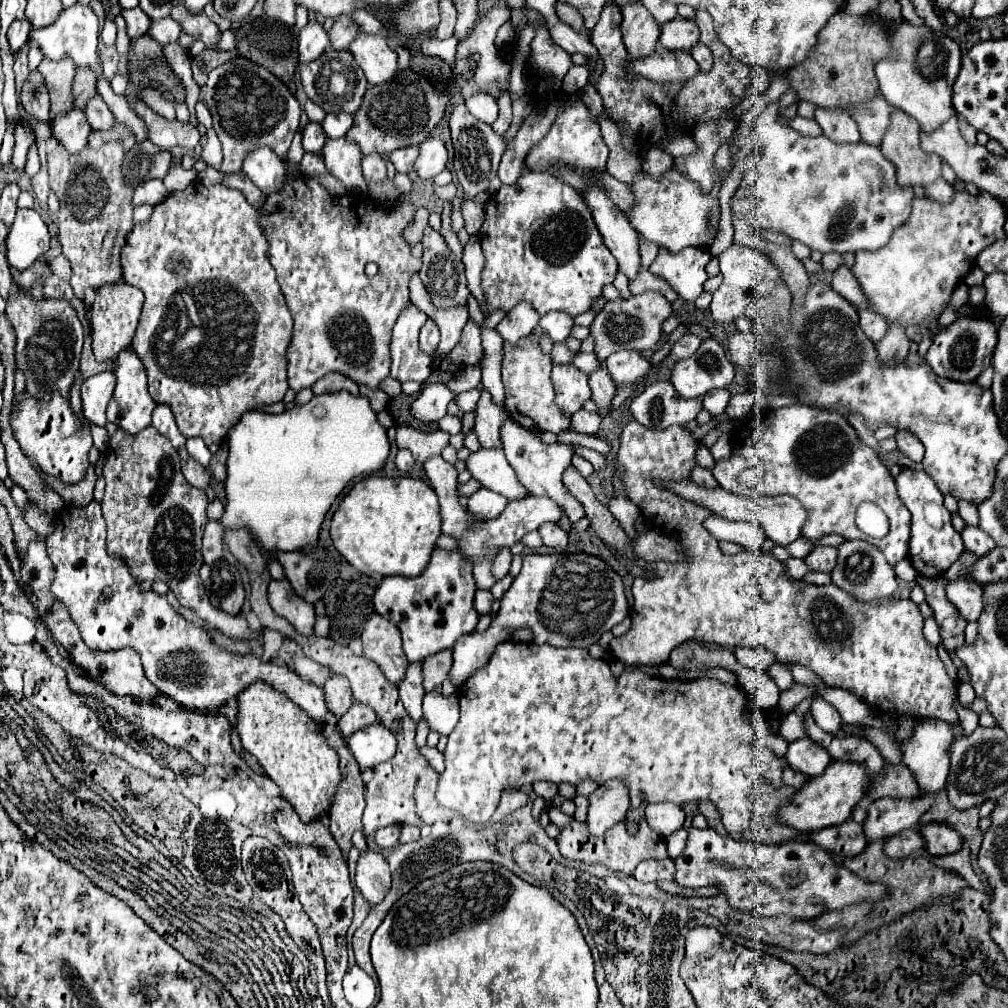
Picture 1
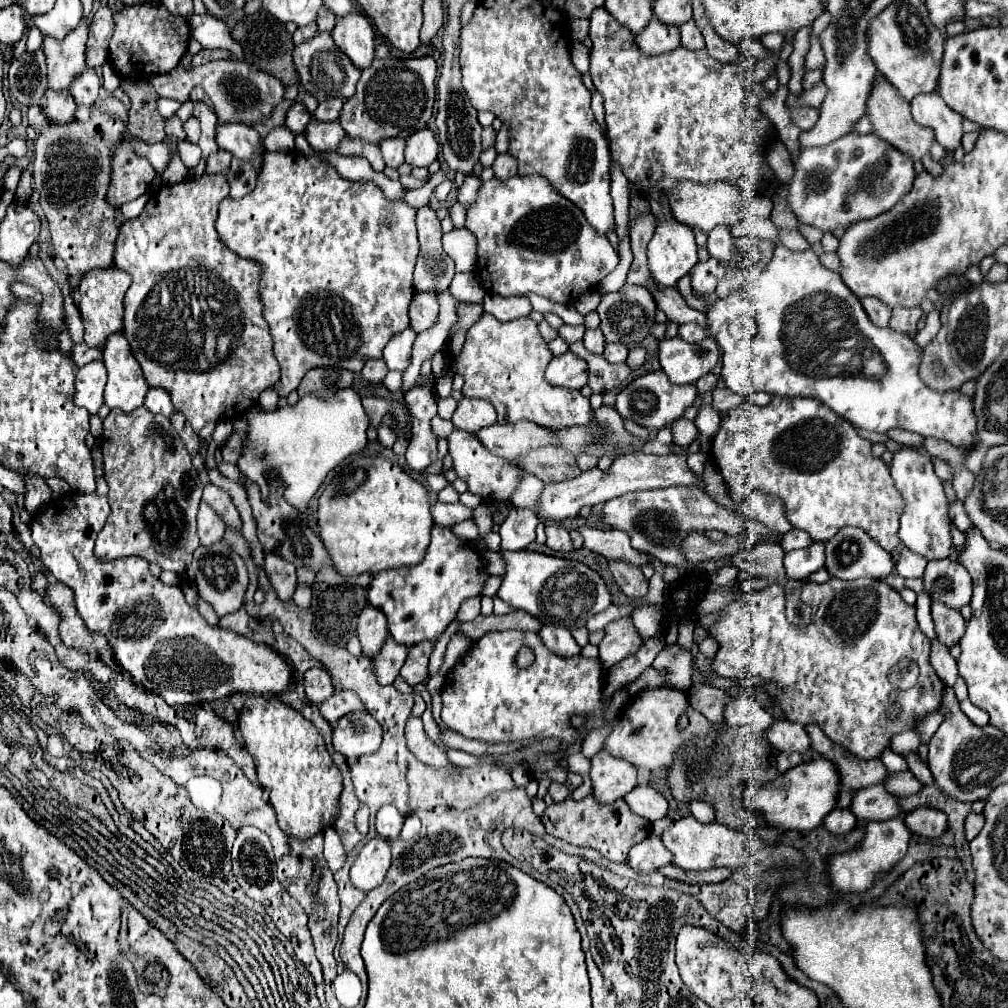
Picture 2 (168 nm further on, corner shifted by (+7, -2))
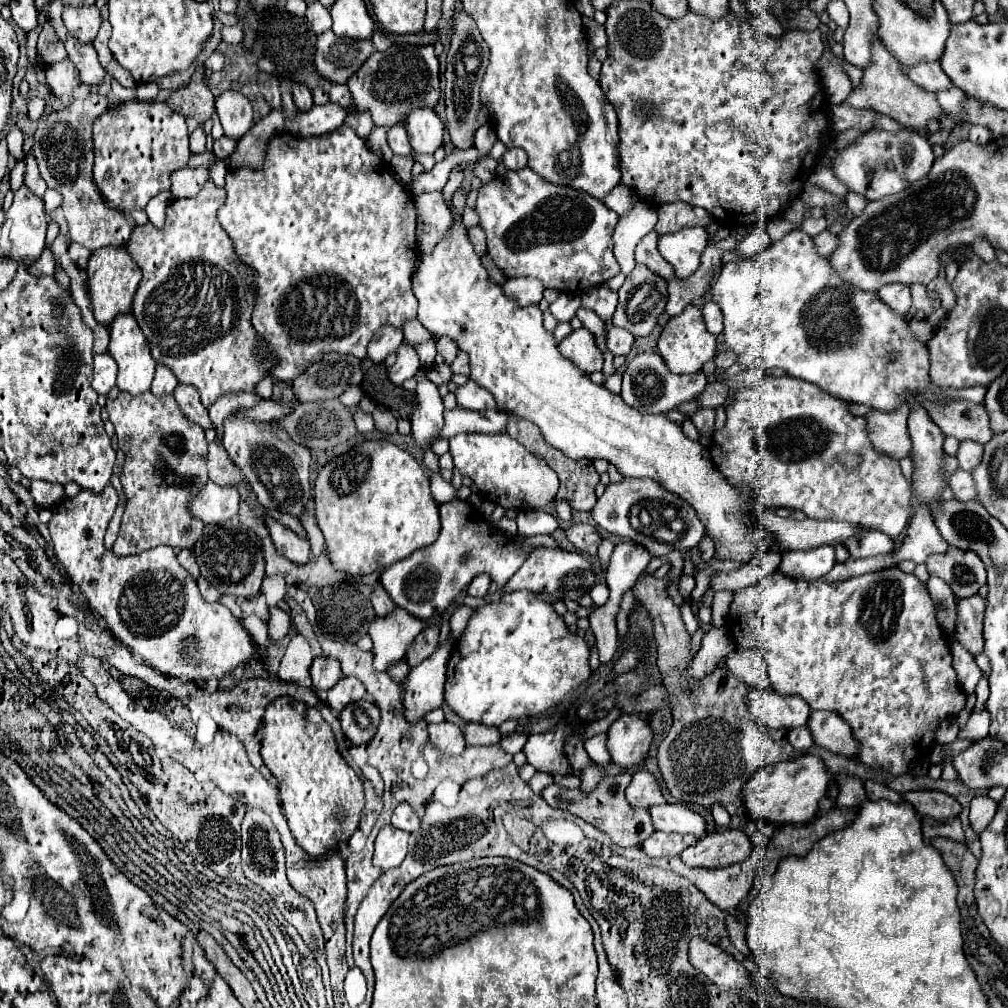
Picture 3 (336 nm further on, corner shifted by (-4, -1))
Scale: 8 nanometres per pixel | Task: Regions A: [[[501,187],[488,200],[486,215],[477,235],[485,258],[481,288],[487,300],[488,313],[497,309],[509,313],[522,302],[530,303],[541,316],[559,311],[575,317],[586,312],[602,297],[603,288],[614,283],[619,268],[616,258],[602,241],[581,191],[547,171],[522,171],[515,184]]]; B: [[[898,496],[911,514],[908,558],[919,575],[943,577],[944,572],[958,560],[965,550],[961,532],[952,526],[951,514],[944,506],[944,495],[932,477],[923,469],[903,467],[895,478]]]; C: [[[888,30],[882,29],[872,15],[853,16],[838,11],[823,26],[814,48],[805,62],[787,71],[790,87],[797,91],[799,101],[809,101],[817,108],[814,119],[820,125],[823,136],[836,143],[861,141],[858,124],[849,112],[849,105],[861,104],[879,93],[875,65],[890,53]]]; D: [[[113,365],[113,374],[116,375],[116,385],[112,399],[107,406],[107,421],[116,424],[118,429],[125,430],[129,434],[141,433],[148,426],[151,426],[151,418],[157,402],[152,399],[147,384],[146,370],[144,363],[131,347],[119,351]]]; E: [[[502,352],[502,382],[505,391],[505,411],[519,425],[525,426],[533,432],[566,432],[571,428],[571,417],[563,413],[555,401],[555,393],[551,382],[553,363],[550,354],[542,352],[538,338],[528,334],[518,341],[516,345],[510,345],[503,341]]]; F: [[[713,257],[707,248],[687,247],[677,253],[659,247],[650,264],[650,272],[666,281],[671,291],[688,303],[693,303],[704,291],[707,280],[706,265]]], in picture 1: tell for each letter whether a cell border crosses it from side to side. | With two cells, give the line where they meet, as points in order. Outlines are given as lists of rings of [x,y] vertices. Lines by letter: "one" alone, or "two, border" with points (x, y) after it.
A: one
B: one
C: two, border (817, 107), (845, 108), (848, 111)
D: one
E: one
F: one

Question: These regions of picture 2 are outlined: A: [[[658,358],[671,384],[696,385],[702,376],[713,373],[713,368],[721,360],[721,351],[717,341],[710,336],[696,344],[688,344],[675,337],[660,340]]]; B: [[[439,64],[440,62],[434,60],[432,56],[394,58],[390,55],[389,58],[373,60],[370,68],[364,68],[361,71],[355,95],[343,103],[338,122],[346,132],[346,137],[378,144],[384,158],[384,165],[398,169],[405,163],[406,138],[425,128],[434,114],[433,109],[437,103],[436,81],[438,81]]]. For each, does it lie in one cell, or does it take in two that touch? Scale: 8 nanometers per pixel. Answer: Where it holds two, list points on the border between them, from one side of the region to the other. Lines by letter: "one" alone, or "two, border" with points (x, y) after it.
A: one
B: two, border (405, 139), (388, 138), (383, 139), (378, 144)

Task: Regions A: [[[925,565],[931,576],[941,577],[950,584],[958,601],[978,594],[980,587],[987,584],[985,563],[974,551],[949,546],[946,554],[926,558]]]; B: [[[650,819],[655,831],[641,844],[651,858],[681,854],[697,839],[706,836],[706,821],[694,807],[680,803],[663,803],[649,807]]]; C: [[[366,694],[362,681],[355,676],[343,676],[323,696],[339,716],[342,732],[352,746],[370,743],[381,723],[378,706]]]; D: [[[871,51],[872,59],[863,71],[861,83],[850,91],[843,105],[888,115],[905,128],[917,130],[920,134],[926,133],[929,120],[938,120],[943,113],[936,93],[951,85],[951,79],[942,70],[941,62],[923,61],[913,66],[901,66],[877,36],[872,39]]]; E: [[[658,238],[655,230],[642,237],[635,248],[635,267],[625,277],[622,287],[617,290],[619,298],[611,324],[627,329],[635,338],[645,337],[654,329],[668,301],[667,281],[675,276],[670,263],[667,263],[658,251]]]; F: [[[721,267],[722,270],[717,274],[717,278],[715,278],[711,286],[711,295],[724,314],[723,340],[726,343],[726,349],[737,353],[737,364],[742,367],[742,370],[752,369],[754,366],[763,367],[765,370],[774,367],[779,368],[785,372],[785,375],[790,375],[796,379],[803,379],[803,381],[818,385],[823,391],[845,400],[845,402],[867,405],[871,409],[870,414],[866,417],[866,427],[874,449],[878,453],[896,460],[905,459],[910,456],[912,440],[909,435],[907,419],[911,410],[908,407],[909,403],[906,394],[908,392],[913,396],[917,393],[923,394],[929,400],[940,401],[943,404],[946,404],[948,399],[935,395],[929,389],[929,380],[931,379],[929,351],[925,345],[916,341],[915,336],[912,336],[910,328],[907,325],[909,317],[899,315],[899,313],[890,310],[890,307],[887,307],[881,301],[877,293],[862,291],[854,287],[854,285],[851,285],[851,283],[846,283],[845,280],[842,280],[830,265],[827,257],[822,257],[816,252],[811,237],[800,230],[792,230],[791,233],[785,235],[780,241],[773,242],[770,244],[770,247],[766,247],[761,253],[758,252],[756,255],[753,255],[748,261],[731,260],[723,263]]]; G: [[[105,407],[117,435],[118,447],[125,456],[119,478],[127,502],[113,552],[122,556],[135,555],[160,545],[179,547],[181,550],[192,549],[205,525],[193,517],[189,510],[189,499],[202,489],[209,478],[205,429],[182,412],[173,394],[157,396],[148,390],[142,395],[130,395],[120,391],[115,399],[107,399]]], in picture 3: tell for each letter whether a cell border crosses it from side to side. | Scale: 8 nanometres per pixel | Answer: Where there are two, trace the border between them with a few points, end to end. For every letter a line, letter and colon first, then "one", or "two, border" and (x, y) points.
A: one
B: two, border (655, 830), (692, 833), (697, 838)
C: two, border (365, 697), (363, 696), (358, 700), (351, 701), (337, 714)
D: two, border (902, 66), (902, 70), (914, 82), (924, 89), (935, 93)
E: two, border (635, 262), (644, 264), (667, 280)
F: two, border (906, 399), (903, 399), (889, 411), (882, 411), (875, 407), (871, 408)
G: one

